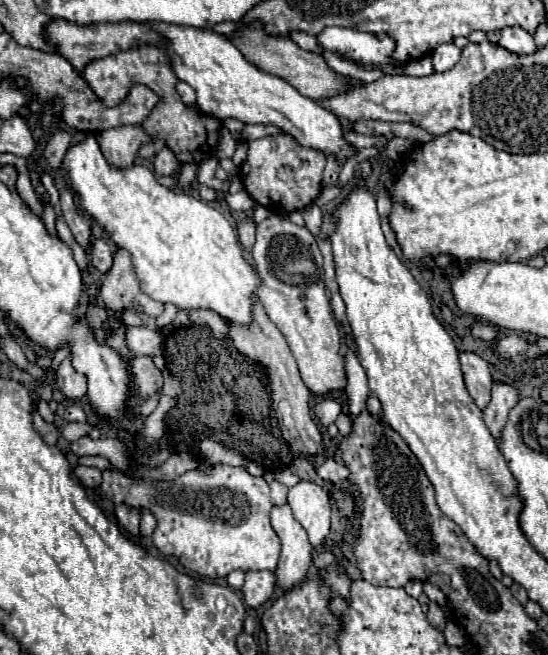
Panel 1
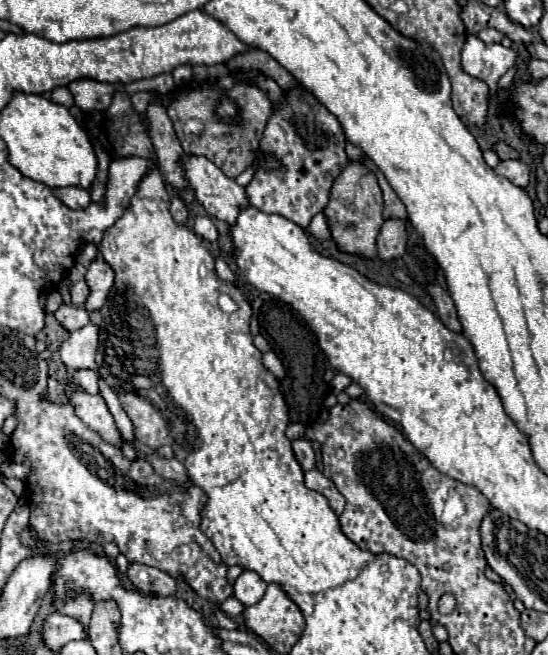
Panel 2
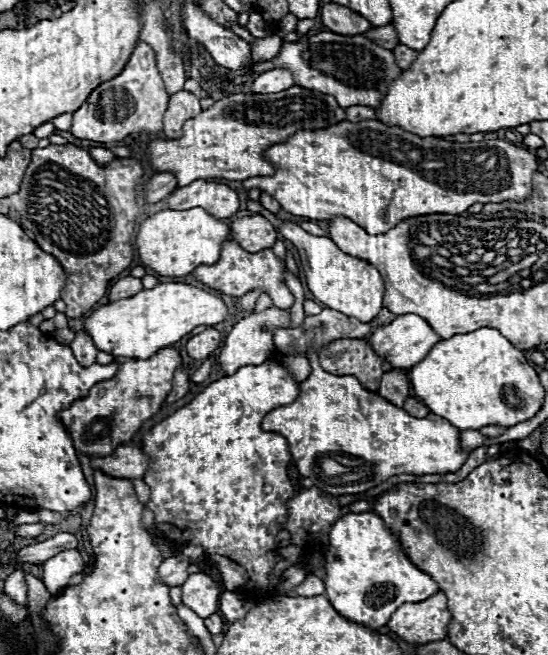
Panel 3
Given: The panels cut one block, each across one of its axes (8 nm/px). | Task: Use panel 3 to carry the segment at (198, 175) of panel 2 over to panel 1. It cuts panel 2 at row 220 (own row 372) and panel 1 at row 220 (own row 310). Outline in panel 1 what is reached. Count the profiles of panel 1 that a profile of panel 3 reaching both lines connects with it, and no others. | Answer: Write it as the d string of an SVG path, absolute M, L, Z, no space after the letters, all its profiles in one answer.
M272 212L266 220L256 222L252 256L260 276L256 296L270 320L284 334L306 386L314 394L324 394L336 388L342 390L346 386L344 358L338 354L342 334L326 296L322 254L310 230L296 226L288 218Z

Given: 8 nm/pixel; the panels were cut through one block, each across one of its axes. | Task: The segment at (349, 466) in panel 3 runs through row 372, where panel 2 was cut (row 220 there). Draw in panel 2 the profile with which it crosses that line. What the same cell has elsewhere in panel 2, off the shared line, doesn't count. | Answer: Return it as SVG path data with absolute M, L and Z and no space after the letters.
M320 212L320 214L316 214L316 216L312 218L312 222L310 222L310 234L312 234L314 238L318 238L320 242L332 238L332 236L330 236L330 224L328 224L328 218L326 218L324 212Z

